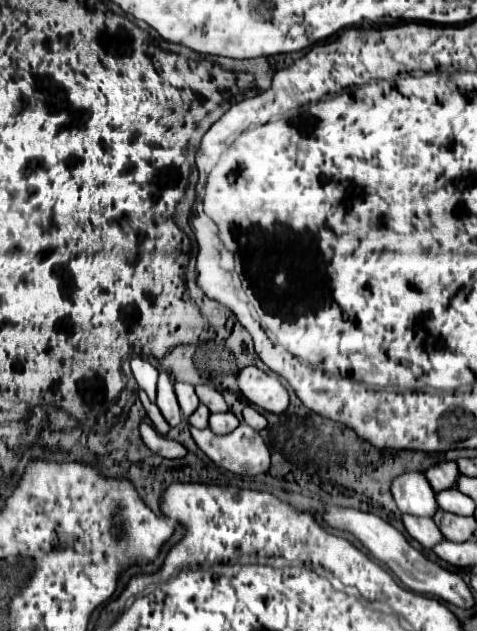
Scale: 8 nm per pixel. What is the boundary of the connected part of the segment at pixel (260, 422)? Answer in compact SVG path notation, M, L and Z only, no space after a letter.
M245 408L245 410L243 410L243 418L245 418L245 422L247 422L249 426L253 426L253 430L257 430L257 432L261 432L261 430L267 426L265 416L263 416L259 410L255 410L255 408Z

